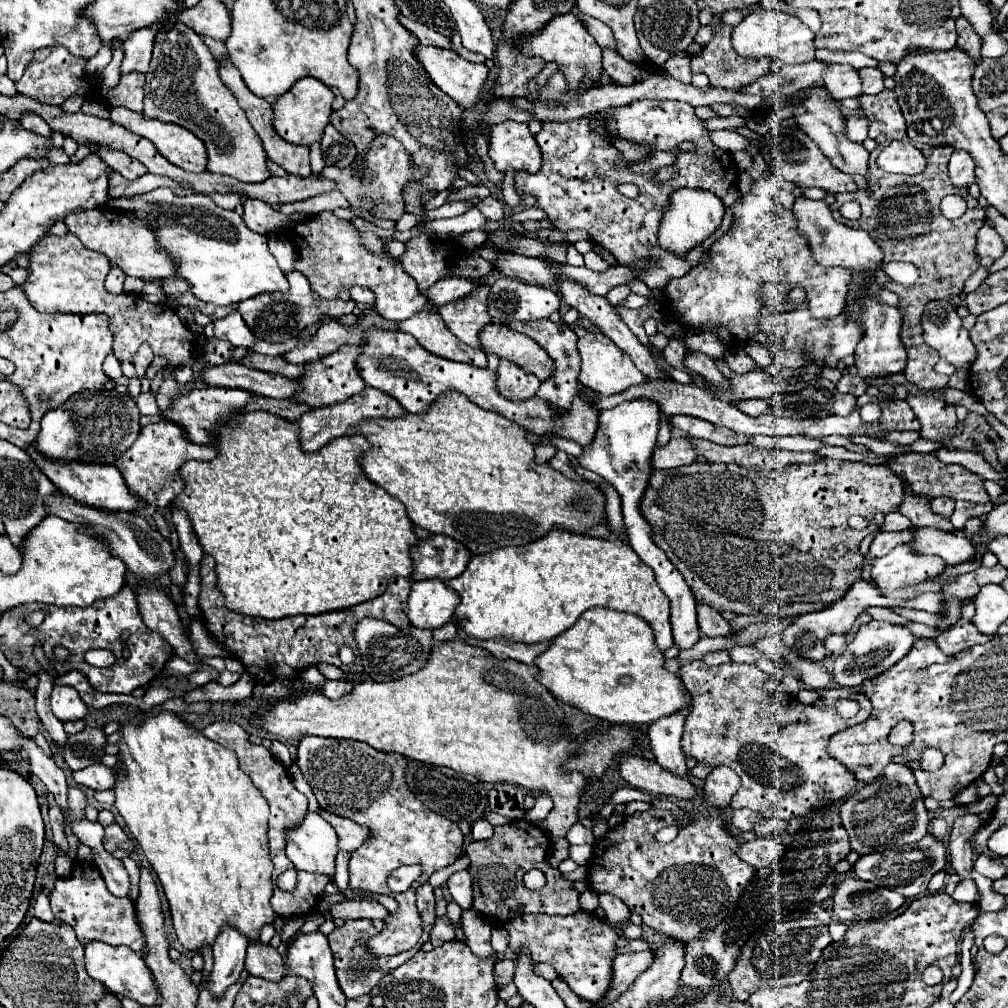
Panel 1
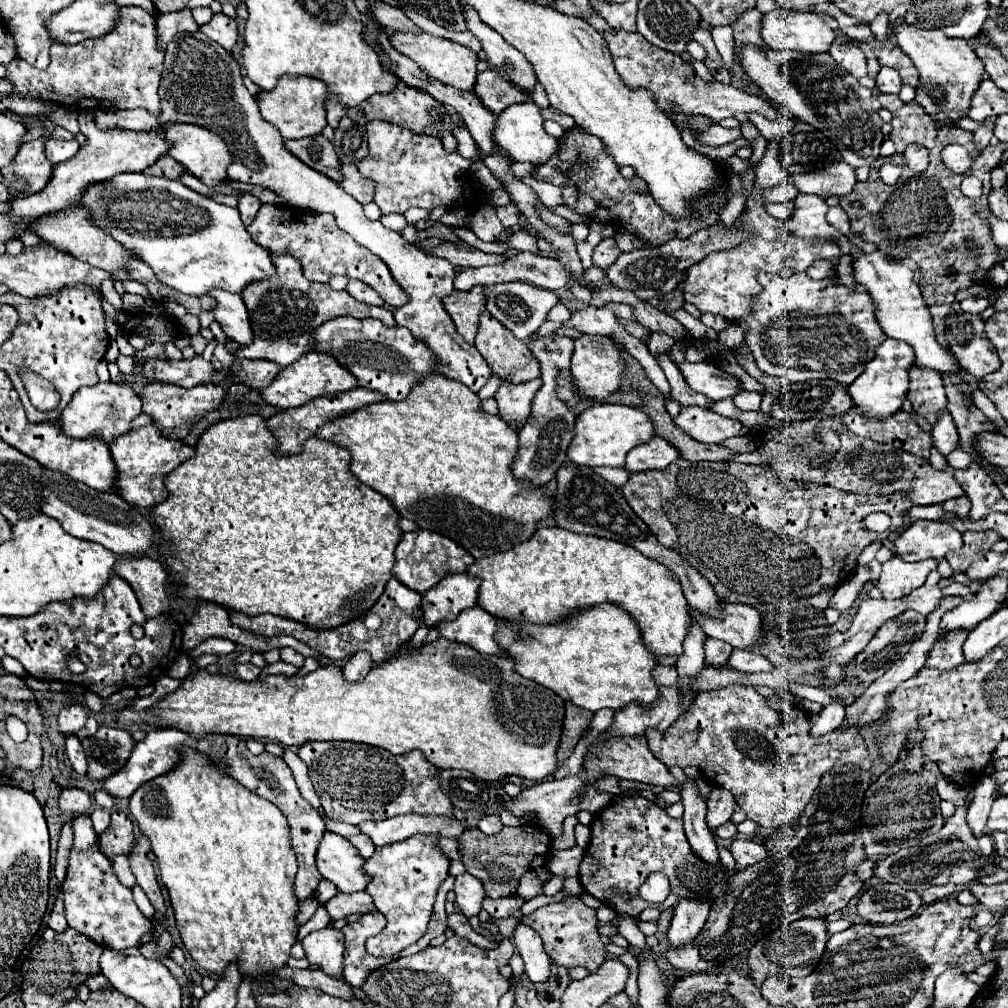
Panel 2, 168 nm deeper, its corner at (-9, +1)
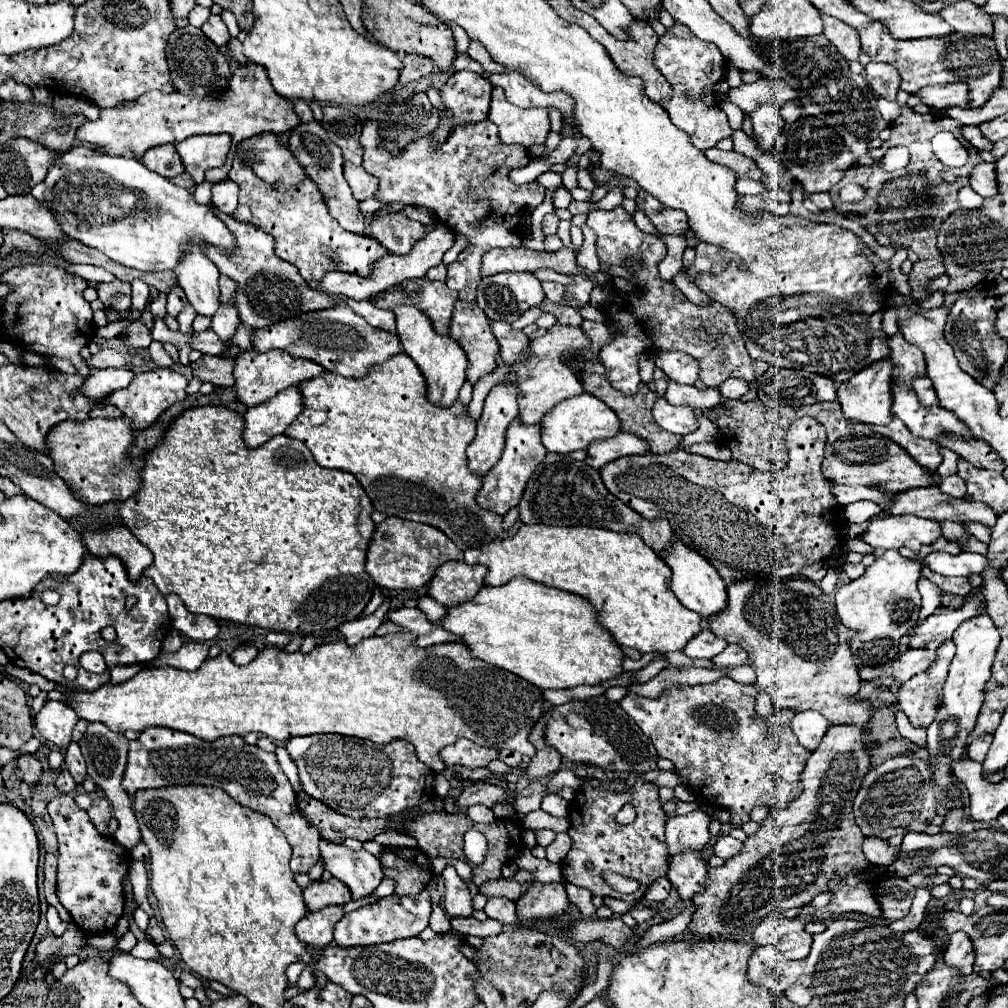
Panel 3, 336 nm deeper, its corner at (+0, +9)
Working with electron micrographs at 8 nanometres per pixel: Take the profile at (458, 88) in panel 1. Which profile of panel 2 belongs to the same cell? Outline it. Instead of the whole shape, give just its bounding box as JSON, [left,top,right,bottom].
[389,32,477,90]

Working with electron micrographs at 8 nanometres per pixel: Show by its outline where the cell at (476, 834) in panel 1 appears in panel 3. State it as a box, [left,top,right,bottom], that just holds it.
[466,806,494,822]

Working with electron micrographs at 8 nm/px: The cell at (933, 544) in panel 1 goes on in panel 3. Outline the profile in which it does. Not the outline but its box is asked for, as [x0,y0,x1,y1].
[862,516,942,550]

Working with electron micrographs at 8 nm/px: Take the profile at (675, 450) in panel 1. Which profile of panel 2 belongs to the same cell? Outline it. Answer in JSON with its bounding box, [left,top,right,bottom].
[625,438,679,472]

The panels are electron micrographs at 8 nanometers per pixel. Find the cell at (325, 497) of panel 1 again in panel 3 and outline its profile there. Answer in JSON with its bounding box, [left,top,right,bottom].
[120,406,376,636]

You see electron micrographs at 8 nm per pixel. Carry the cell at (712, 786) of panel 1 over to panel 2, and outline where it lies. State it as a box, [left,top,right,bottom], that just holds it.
[705,786,735,832]

